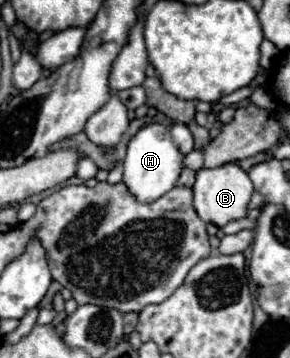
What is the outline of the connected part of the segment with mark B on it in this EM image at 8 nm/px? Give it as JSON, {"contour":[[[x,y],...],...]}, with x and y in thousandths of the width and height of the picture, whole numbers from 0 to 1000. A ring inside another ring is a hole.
{"contour":[[[776,455],[741,472],[686,472],[666,517],[666,578],[707,623],[748,634],[783,628],[803,612],[838,612],[852,601],[852,573],[872,545],[872,511],[859,489],[817,455]]]}

